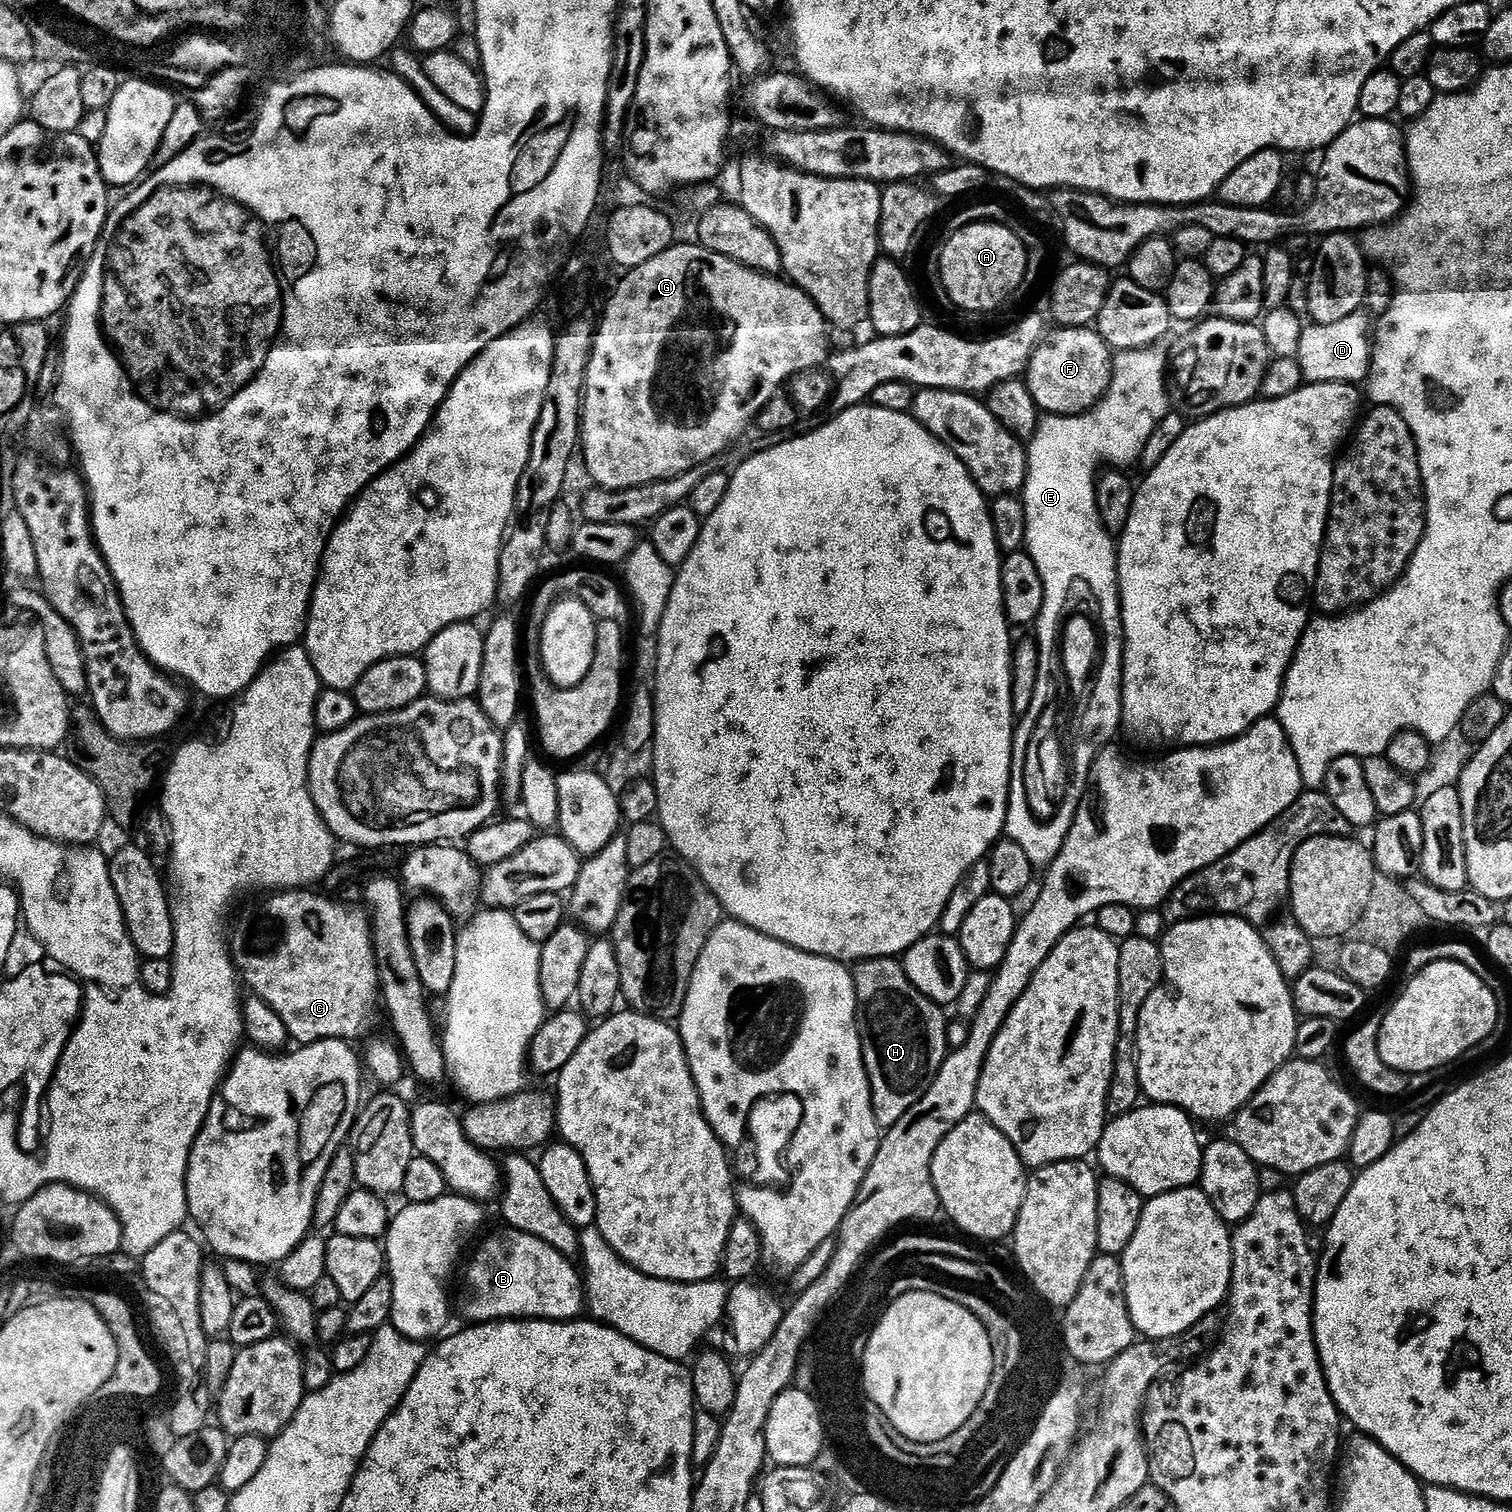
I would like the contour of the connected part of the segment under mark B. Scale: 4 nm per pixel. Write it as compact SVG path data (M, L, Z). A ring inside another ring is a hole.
M503 1230L496 1232L476 1252L468 1268L468 1284L472 1287L472 1300L480 1311L479 1319L489 1320L574 1320L585 1305L582 1276L573 1261L561 1255L546 1242L525 1232Z

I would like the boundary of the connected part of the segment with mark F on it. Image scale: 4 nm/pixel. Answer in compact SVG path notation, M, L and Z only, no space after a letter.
M1095 327L1049 331L1028 359L1026 383L1041 413L1050 416L1081 416L1104 399L1112 381L1113 349Z

